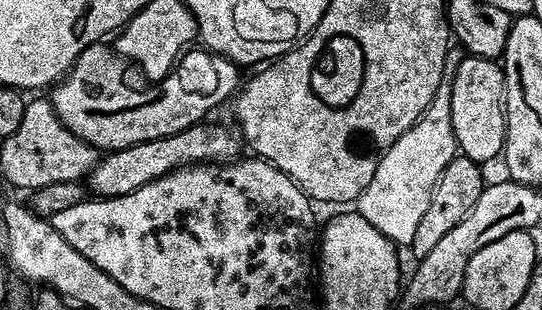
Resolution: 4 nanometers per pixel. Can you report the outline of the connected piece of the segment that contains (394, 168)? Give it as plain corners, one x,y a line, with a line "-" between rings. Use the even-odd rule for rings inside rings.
450,46
431,105
415,121
415,125
411,125
411,129
401,134
399,141
381,154
375,177
371,177
367,189
355,201
356,210
362,217
371,221
371,225
375,225
375,229
379,229
379,233
383,233
383,237
395,245
412,244
419,220
431,202
435,181
439,181
439,173
443,173
443,169
447,169
447,165
459,153
455,125
451,125
451,89
455,73
465,58
467,56
460,46

